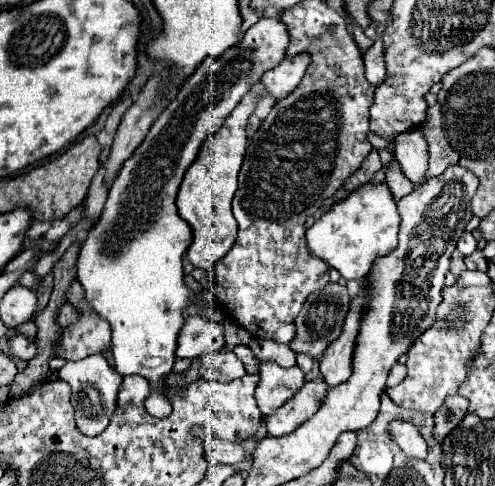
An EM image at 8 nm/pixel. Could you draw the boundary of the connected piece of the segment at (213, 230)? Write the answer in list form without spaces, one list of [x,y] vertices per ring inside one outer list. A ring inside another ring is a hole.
[[[250,90],[240,104],[230,112],[230,116],[224,120],[220,128],[202,144],[194,164],[186,170],[184,180],[180,184],[178,192],[178,214],[190,224],[192,228],[192,244],[186,252],[188,260],[196,266],[206,270],[208,274],[214,272],[214,264],[226,256],[236,242],[236,218],[232,214],[232,196],[238,186],[238,172],[244,160],[246,152],[246,122],[250,114],[256,110],[256,104],[260,100],[260,92]]]

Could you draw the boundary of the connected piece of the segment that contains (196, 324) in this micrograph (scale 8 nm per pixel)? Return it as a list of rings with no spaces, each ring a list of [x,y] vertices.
[[[190,316],[178,336],[178,358],[196,358],[204,352],[220,350],[224,344],[222,324],[206,322],[206,316]]]

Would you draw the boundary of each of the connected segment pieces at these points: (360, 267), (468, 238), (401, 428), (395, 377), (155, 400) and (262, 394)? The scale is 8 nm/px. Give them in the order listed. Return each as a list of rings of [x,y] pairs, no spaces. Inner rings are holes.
[[[368,182],[368,184],[358,186],[346,198],[334,202],[330,206],[330,210],[326,214],[322,214],[314,222],[312,228],[306,230],[306,244],[326,264],[336,268],[342,274],[342,278],[346,278],[346,280],[364,280],[364,276],[370,272],[374,260],[378,256],[384,256],[384,254],[388,254],[390,250],[396,248],[396,244],[398,244],[398,238],[396,238],[398,228],[400,228],[400,214],[398,214],[398,204],[394,200],[392,190],[388,188],[386,182],[380,182],[380,184],[370,184]]]
[[[464,232],[464,234],[460,236],[460,240],[458,240],[458,250],[460,250],[464,256],[468,256],[468,254],[472,254],[472,252],[476,250],[476,238],[472,236],[472,232]]]
[[[392,420],[388,434],[392,436],[392,440],[400,446],[400,450],[406,456],[412,456],[412,458],[428,456],[428,444],[420,436],[420,432],[418,432],[418,428],[414,424],[402,422],[402,420]]]
[[[396,364],[396,366],[390,370],[390,376],[387,378],[386,386],[397,386],[404,380],[404,376],[406,376],[406,366],[404,366],[404,364]]]
[[[156,390],[152,392],[152,396],[146,400],[146,410],[152,414],[152,416],[168,416],[170,414],[170,410],[172,410],[172,406],[170,406],[170,402],[164,398],[164,396],[160,396]]]
[[[264,362],[260,364],[260,384],[256,388],[256,402],[264,414],[276,412],[284,406],[302,386],[306,384],[306,374],[294,368],[280,368],[278,364]]]

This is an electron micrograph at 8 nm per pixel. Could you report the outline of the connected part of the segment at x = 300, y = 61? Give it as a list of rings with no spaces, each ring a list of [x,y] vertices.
[[[304,52],[300,56],[288,56],[284,58],[276,68],[264,72],[262,82],[266,86],[266,90],[276,98],[284,98],[288,96],[304,78],[304,72],[308,70],[308,56],[304,56]]]

